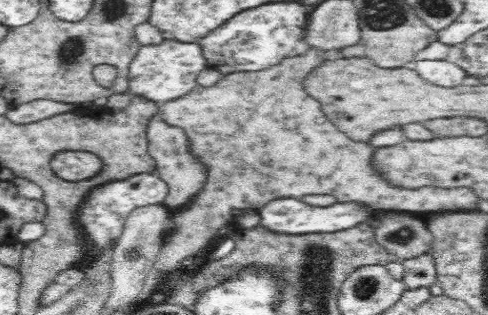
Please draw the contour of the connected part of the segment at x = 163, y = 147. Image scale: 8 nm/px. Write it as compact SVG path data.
M155 109L144 122L144 135L147 137L147 153L154 160L155 173L168 185L168 195L163 202L168 209L181 208L182 204L198 193L207 181L206 168L194 160L190 154L189 140L179 127L172 127L164 121L162 114Z

